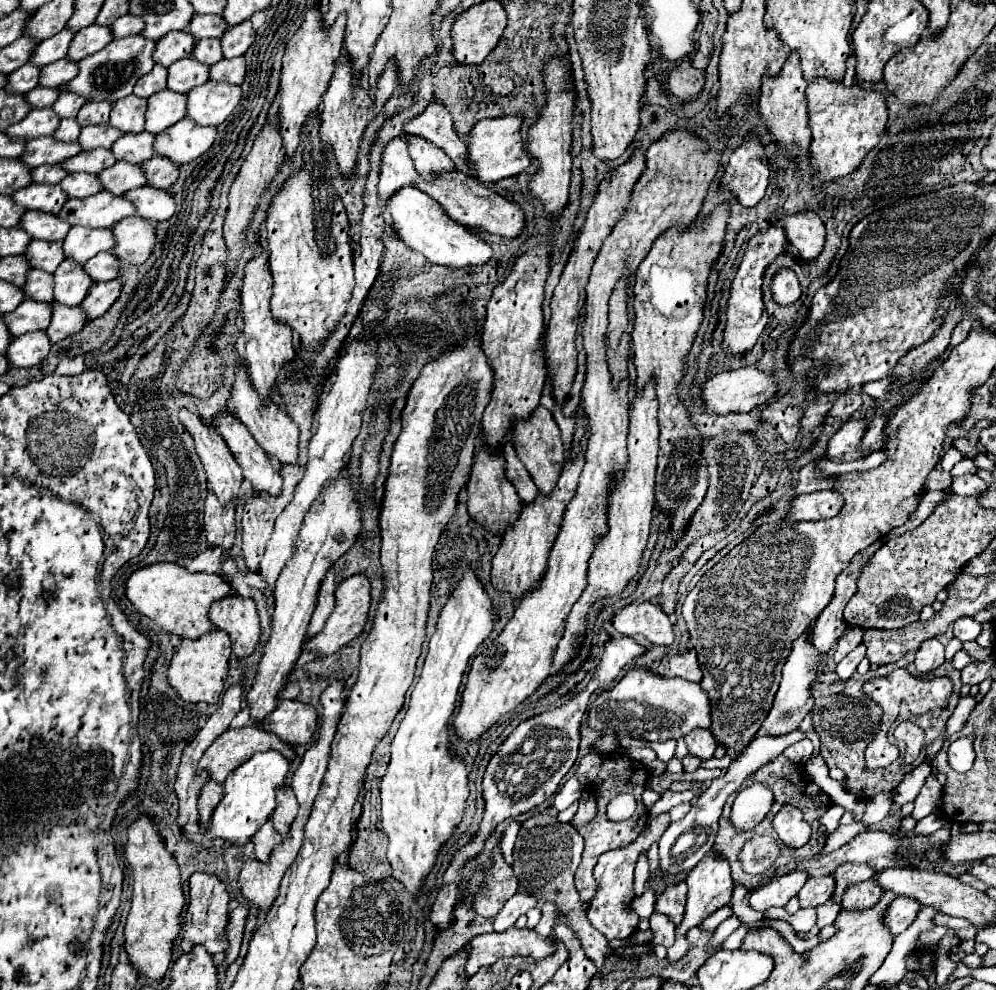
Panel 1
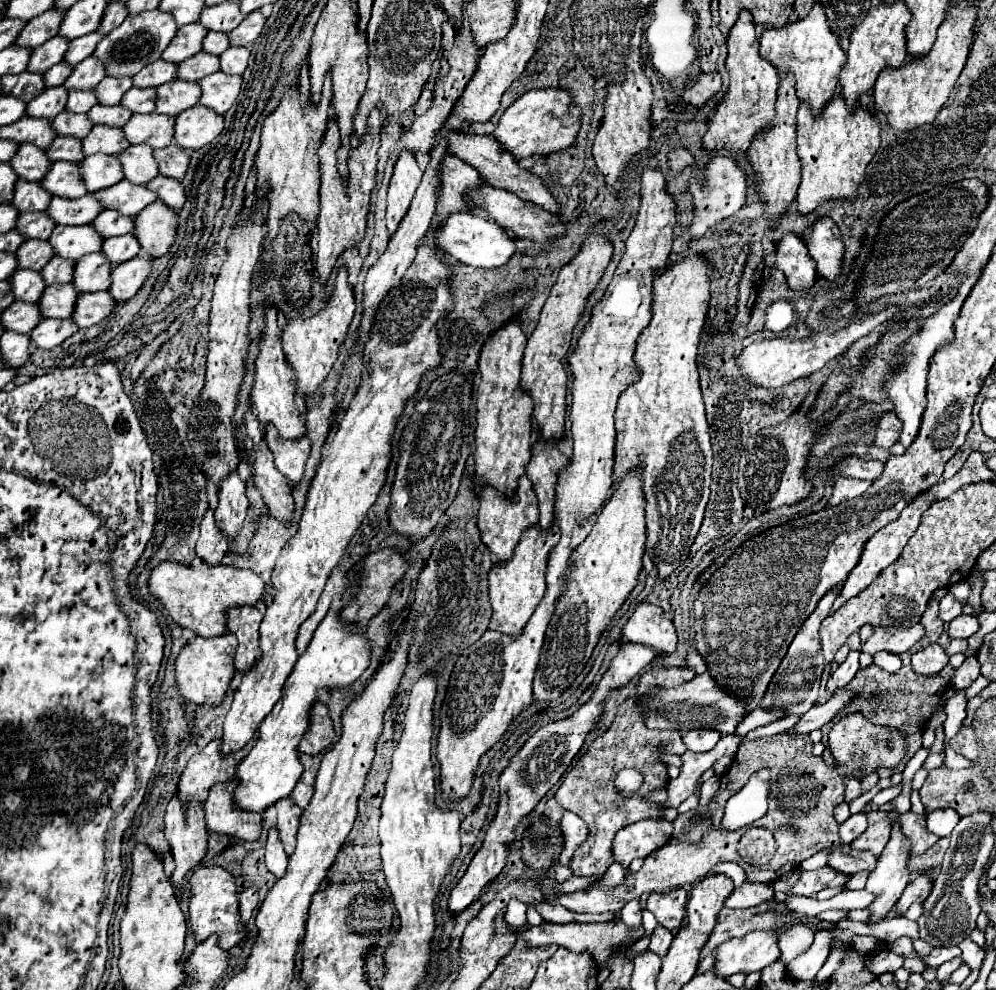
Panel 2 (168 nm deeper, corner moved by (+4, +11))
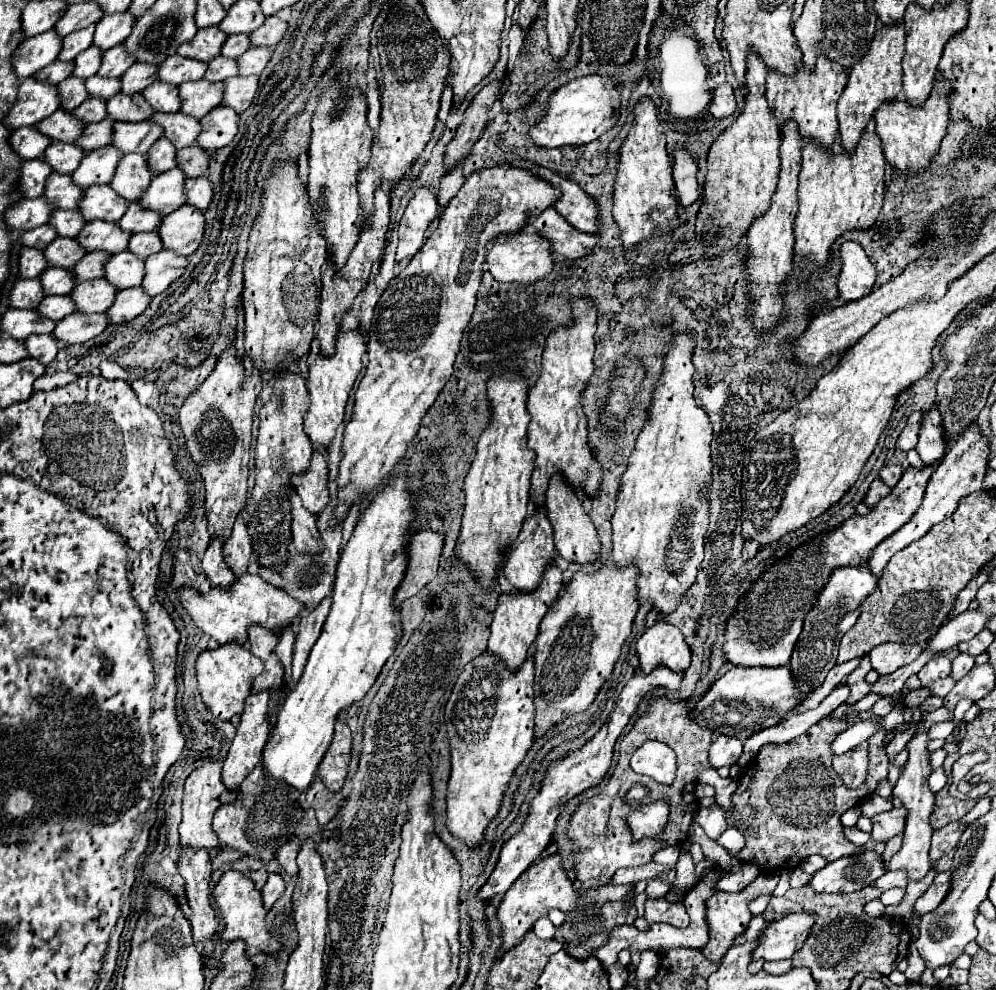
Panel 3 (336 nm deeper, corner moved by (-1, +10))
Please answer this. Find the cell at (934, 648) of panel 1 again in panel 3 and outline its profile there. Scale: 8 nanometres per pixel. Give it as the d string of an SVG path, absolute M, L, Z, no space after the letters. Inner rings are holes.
M938 654L918 672L918 678L920 678L922 686L928 686L932 680L946 678L948 674L950 674L950 660L944 654Z

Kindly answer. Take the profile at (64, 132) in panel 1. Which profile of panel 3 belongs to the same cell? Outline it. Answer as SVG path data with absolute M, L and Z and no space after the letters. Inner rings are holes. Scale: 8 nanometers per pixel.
M90 76L86 78L86 90L90 92L90 96L102 96L102 98L112 98L114 94L118 94L118 86L122 86L118 82L118 78L102 78L102 76Z

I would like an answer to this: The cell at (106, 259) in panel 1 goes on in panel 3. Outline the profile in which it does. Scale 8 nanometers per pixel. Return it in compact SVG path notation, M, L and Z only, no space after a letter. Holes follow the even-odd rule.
M142 232L142 234L134 234L130 238L128 250L140 258L148 258L148 254L156 254L162 250L162 240L156 232Z

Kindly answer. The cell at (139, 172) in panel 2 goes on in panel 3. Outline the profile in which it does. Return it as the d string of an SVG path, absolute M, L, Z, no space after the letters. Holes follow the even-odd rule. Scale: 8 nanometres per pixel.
M158 138L154 142L154 146L150 148L148 152L148 162L150 162L150 168L154 174L162 174L170 168L176 168L178 162L176 162L176 148L174 144L168 140L168 138Z

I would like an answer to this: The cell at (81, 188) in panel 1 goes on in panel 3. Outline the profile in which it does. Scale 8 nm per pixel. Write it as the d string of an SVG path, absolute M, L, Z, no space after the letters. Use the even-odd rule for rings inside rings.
M126 154L118 164L110 186L114 186L114 190L126 200L134 202L146 192L152 178L154 172L146 162L146 154Z

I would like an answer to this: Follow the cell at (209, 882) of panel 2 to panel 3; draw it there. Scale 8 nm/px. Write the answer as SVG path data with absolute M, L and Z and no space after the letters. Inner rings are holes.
M226 872L216 890L214 890L214 908L218 912L218 916L224 922L224 932L220 934L224 942L232 942L232 940L244 940L246 942L246 952L248 956L254 954L274 954L282 950L282 940L278 936L272 936L266 928L266 914L268 910L262 906L262 892L254 888L252 880L240 872Z

